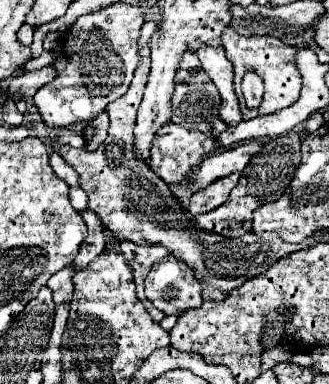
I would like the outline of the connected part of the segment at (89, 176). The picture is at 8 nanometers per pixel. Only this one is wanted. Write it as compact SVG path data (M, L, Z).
M142 58L138 62L128 92L106 108L110 116L110 128L108 138L98 146L98 150L88 152L84 146L60 148L60 156L78 172L80 188L88 196L88 208L100 216L102 224L116 236L116 240L128 240L138 246L166 246L178 260L184 260L194 270L196 280L204 286L204 300L224 300L236 286L242 286L244 280L262 274L280 258L286 258L300 248L308 248L312 238L304 238L304 242L300 244L288 244L270 232L250 232L244 238L224 238L220 234L204 232L192 226L192 216L180 208L168 184L160 182L160 178L152 170L148 170L150 166L146 162L136 162L134 158L132 130L136 124L136 110L140 106L140 98L144 96L146 82L148 58Z

